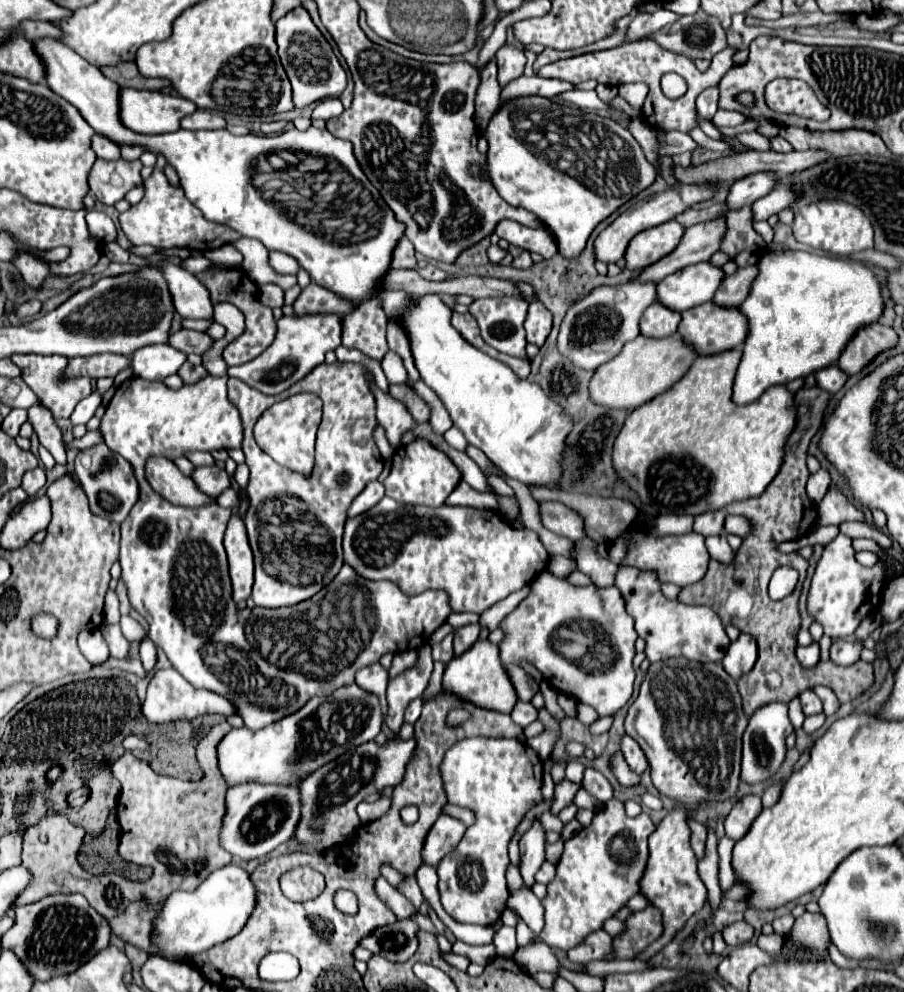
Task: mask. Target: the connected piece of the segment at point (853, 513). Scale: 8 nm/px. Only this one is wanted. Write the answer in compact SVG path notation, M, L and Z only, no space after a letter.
M830 488L828 494L820 502L818 524L836 524L836 526L840 526L846 520L862 520L862 512L858 508L854 508L842 492Z

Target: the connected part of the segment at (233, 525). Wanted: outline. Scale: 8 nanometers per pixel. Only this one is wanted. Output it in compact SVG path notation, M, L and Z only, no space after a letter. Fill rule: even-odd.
M232 516L228 522L228 530L224 535L224 547L228 552L230 578L232 578L232 598L234 602L246 600L254 582L254 562L252 550L246 536L246 526L240 516Z

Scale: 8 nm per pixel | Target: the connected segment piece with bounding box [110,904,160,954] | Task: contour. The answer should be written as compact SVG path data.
M130 904L130 908L126 908L124 914L110 920L112 932L118 938L152 954L156 950L150 944L150 922L158 914L158 910L160 910L160 906L154 910L146 910L144 904Z

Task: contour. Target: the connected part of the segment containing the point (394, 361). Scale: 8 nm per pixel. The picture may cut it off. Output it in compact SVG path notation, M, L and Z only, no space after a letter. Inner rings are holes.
M386 352L384 358L382 358L382 370L388 378L390 384L402 384L406 382L406 370L404 370L404 364L402 360L394 354L394 352Z

